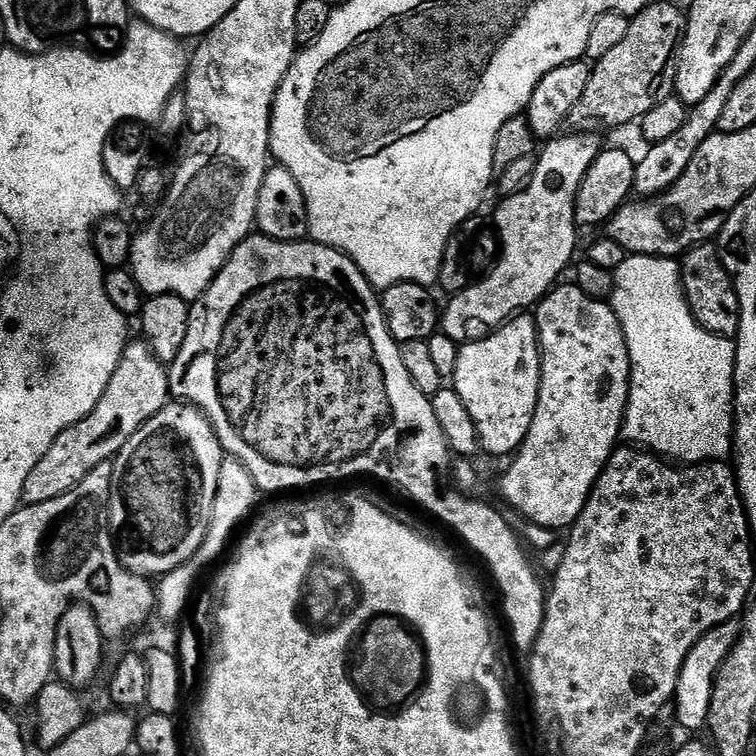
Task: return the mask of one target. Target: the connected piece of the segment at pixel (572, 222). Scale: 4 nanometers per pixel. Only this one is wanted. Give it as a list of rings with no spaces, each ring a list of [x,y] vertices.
[[[557,135],[549,139],[548,144],[539,149],[536,169],[520,191],[513,196],[501,199],[496,208],[496,220],[494,227],[500,238],[500,251],[498,259],[482,278],[474,286],[455,293],[448,305],[442,308],[442,330],[451,340],[464,342],[469,339],[467,328],[471,324],[485,324],[485,329],[495,330],[506,320],[523,313],[540,303],[554,285],[561,279],[564,267],[573,263],[572,255],[576,252],[576,195],[580,189],[582,178],[586,170],[594,162],[594,158],[602,150],[602,143],[596,136],[564,136]]]

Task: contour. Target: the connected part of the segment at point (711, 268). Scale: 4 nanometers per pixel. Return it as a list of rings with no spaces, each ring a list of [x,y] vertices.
[[[705,242],[689,248],[679,261],[679,266],[680,285],[684,288],[684,298],[692,317],[715,336],[735,337],[740,329],[740,303],[736,297],[736,287],[732,285],[732,277],[720,261],[717,245]]]

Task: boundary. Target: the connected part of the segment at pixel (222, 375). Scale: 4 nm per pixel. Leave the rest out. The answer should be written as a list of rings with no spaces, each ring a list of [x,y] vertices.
[[[253,234],[245,238],[241,244],[232,252],[232,256],[224,263],[220,273],[212,279],[212,285],[199,298],[191,301],[188,310],[188,329],[186,330],[186,342],[182,342],[182,350],[178,350],[178,358],[174,358],[167,365],[168,370],[168,391],[177,401],[185,404],[192,404],[195,408],[200,409],[210,423],[214,434],[218,438],[218,442],[224,448],[225,453],[231,459],[242,462],[242,466],[246,466],[246,470],[250,472],[250,478],[256,483],[257,489],[261,493],[264,492],[292,492],[295,488],[308,488],[311,484],[324,484],[327,480],[348,480],[351,476],[368,476],[372,475],[376,480],[385,480],[388,484],[397,484],[402,491],[408,492],[408,496],[412,500],[417,500],[424,508],[429,508],[429,513],[436,517],[444,508],[440,506],[444,500],[454,506],[456,510],[478,518],[480,522],[486,522],[488,514],[493,507],[489,501],[471,500],[471,495],[465,494],[463,491],[457,490],[450,483],[450,469],[454,464],[454,456],[450,451],[446,438],[442,434],[442,428],[438,426],[438,420],[434,418],[434,410],[432,409],[432,401],[429,397],[422,394],[422,390],[418,390],[418,386],[414,386],[414,382],[410,378],[410,374],[406,374],[406,366],[402,366],[402,354],[400,353],[400,344],[390,334],[390,330],[384,321],[384,309],[382,307],[381,297],[378,295],[377,289],[368,283],[368,279],[358,270],[358,266],[344,253],[339,252],[336,248],[327,248],[325,244],[317,244],[311,239],[302,240],[275,240],[263,234]]]

